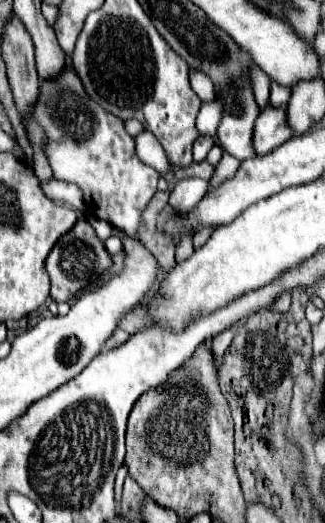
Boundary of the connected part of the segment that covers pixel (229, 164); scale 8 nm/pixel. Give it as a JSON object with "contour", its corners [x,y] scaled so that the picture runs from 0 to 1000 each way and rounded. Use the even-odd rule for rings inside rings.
{"contour":[[[686,287],[686,302],[680,302],[674,317],[662,321],[662,333],[655,333],[649,348],[643,348],[643,363],[655,363],[662,356],[674,356],[680,348],[692,348],[692,340],[705,340],[711,333],[723,333],[729,321],[735,321],[735,314],[742,314],[742,310],[735,310],[729,302],[717,302],[711,294],[698,294],[698,291]]]}

